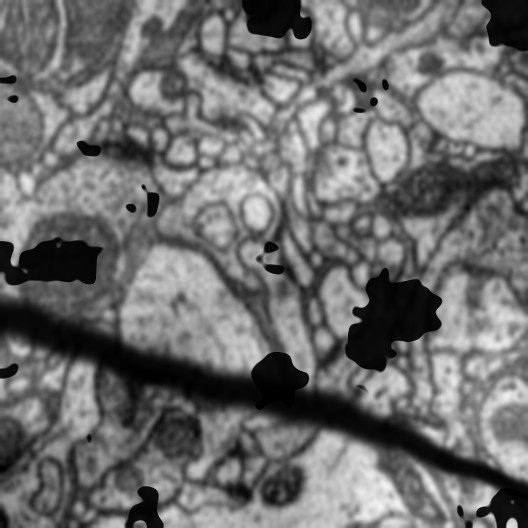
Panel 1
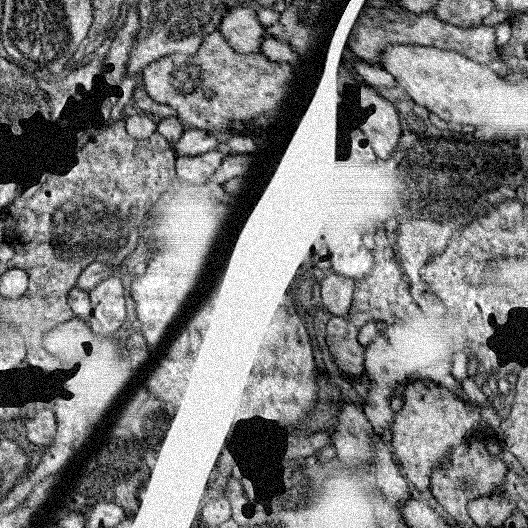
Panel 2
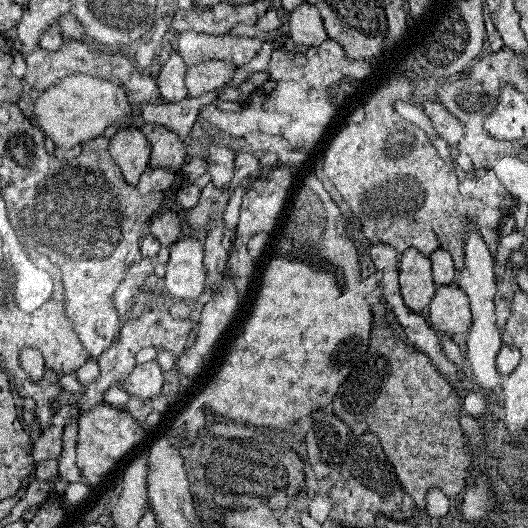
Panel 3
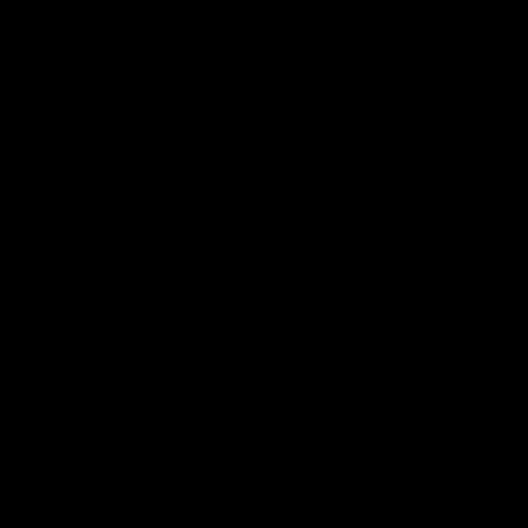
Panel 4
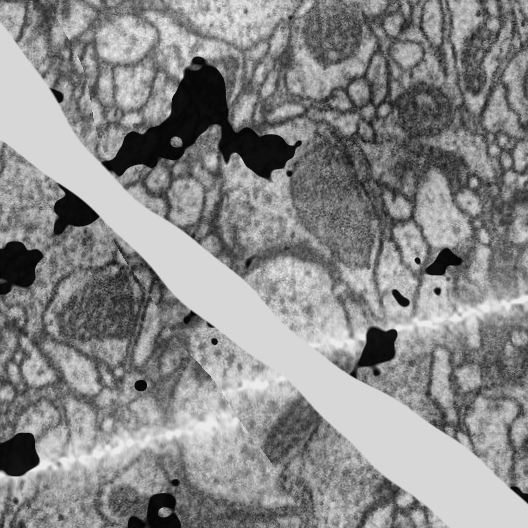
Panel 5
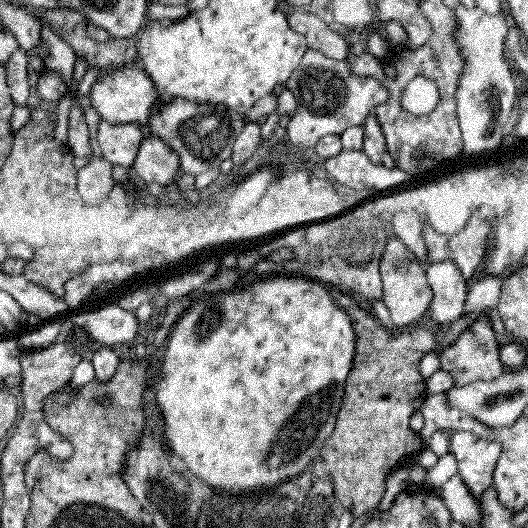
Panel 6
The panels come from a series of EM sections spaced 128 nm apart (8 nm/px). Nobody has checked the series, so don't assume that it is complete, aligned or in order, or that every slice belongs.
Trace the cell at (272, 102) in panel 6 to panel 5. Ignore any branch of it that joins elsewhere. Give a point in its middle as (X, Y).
(252, 58)

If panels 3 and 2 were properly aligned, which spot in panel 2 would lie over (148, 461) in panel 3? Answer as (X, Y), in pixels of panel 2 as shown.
(391, 490)

